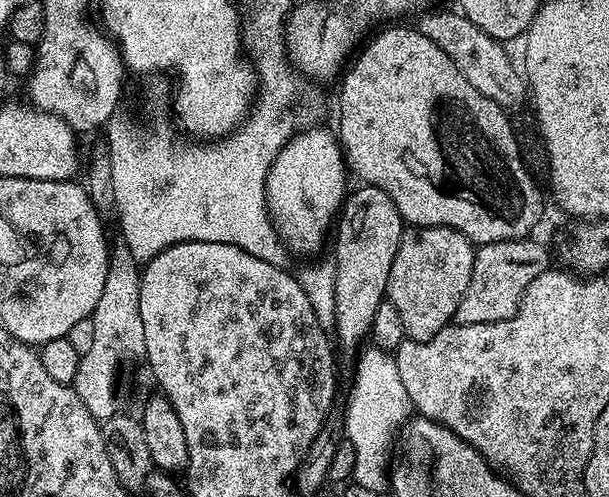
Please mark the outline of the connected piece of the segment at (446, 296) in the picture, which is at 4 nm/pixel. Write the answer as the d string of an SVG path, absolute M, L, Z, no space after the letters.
M409 226L402 229L395 264L391 264L387 301L395 304L399 311L408 341L431 340L431 336L453 322L459 300L463 300L467 284L471 284L474 264L474 243L457 230L446 226Z

